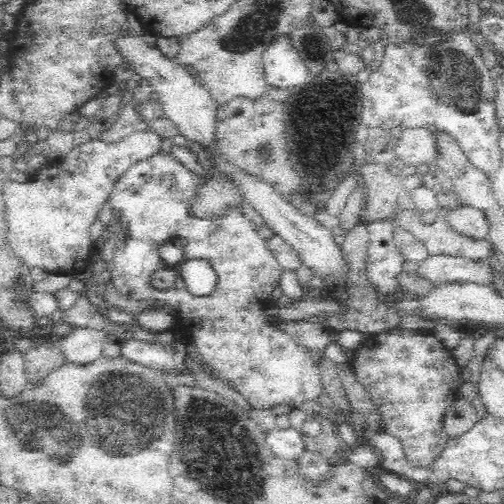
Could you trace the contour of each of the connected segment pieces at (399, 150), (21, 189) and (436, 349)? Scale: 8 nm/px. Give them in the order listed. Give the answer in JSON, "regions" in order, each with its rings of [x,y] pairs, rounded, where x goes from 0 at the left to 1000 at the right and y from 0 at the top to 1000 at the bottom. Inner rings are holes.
{"regions":[[[[847,254],[813,256],[790,262],[786,268],[784,304],[790,313],[813,321],[833,321],[833,325],[865,327],[871,302],[873,272],[861,258]]],[[[298,258],[264,262],[242,280],[226,286],[210,286],[198,276],[173,280],[153,292],[143,292],[123,321],[115,325],[119,337],[111,341],[111,349],[99,345],[107,337],[87,331],[79,337],[79,353],[67,361],[36,363],[8,353],[4,361],[4,421],[12,442],[14,482],[32,502],[40,522],[52,524],[62,534],[79,532],[113,546],[149,544],[163,538],[183,504],[190,500],[190,488],[183,484],[175,456],[190,440],[222,373],[264,325],[317,304],[317,290],[321,290],[321,272]],[[135,321],[147,321],[143,341],[135,341],[135,333],[139,333]]],[[[790,647],[728,671],[720,687],[698,700],[694,718],[714,762],[734,780],[738,798],[754,813],[764,857],[794,873],[808,915],[821,927],[861,917],[889,869],[879,855],[879,829],[889,802],[915,766],[913,750],[921,736],[905,722],[895,698],[863,667],[829,665]]]]}

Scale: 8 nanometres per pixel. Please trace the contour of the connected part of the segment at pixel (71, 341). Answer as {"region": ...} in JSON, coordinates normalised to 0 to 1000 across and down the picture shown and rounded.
{"region":[[[187,649],[149,651],[135,667],[113,675],[125,712],[149,724],[171,724],[204,710],[210,661]]]}

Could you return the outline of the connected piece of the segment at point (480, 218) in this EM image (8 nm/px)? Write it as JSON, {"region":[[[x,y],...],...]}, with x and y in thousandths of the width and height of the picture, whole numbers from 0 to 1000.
{"region":[[[917,411],[889,419],[885,435],[925,468],[944,474],[968,474],[972,446],[958,417],[944,411]]]}

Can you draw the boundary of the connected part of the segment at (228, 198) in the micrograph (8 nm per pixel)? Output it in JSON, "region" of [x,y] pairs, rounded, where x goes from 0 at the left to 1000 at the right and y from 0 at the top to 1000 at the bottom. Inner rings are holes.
{"region":[[[401,353],[407,367],[399,377],[397,389],[385,399],[379,409],[379,419],[385,429],[409,433],[409,429],[425,429],[437,413],[444,413],[448,405],[466,405],[476,409],[476,385],[456,369],[452,359],[442,353],[431,357],[407,357]]]}

